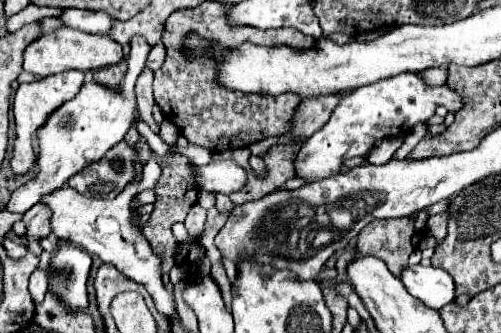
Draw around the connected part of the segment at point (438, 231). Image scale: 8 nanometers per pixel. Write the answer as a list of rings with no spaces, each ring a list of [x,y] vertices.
[[[438,213],[438,215],[430,217],[428,223],[426,223],[428,235],[434,237],[434,239],[438,239],[438,241],[442,241],[446,237],[446,221],[448,221],[446,213]]]

